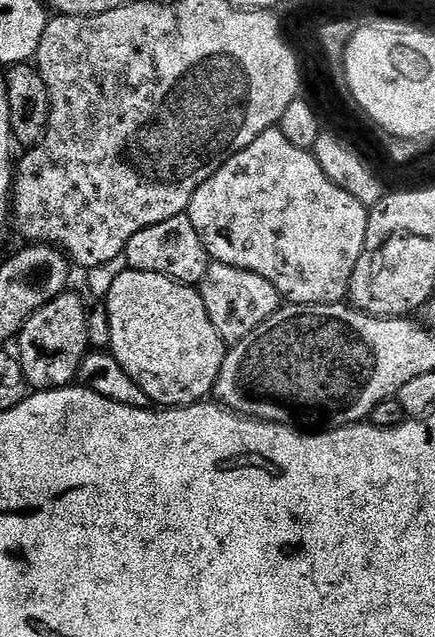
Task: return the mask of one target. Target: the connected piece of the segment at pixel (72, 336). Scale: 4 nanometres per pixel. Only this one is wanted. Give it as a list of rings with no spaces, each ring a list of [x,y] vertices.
[[[72,294],[58,296],[50,300],[41,310],[37,310],[25,322],[17,337],[19,352],[17,359],[23,366],[23,373],[32,389],[46,390],[62,388],[74,381],[79,374],[79,365],[83,363],[89,351],[87,339],[88,305],[83,305]]]

